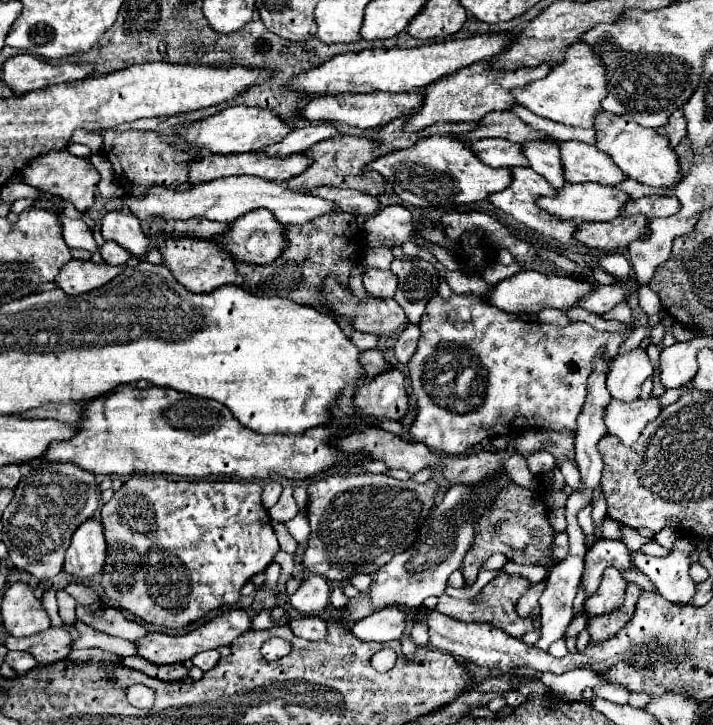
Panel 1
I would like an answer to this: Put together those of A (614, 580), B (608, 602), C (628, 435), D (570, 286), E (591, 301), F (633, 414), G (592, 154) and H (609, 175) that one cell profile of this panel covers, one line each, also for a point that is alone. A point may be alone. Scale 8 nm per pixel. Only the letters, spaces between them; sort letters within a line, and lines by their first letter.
A B
C F
D
E
G H

